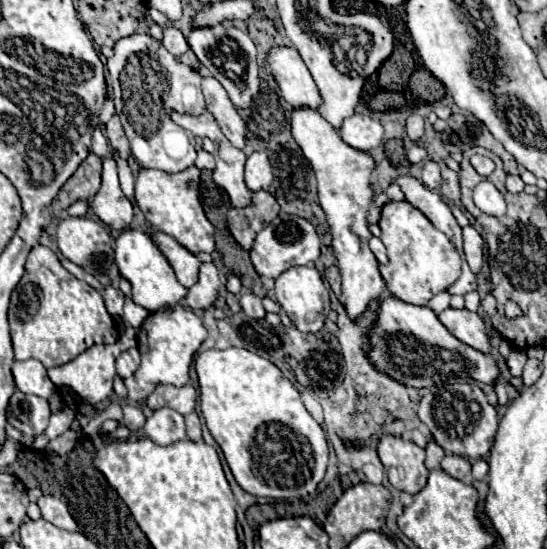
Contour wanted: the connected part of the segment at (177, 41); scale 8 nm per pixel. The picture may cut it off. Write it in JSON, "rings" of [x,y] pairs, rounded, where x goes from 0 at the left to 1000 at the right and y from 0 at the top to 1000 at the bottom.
{"rings":[[[318,47],[300,51],[296,80],[300,80],[300,84],[303,84],[303,91],[307,91],[307,95],[314,95],[318,102],[322,102],[322,98],[336,98],[336,95],[344,91],[344,77],[340,77],[340,69],[336,69],[333,55],[325,55],[325,51],[318,51]]]}

